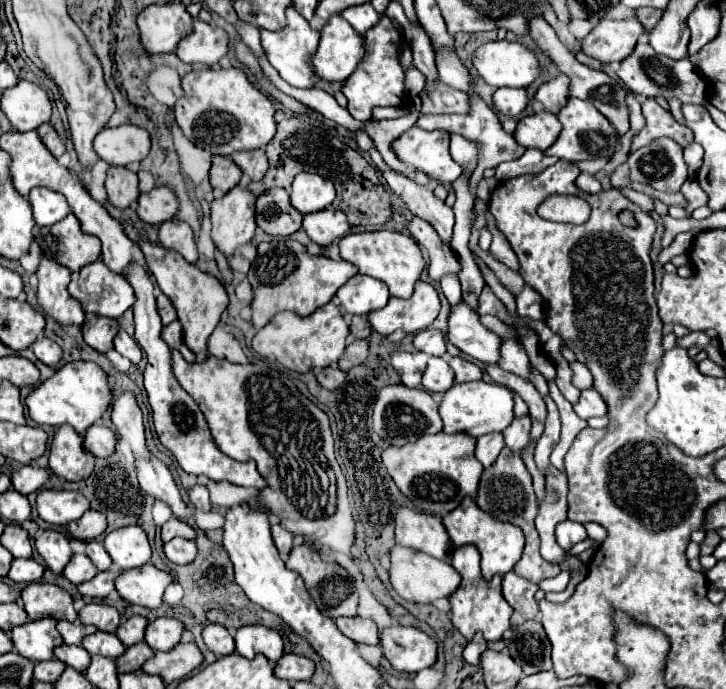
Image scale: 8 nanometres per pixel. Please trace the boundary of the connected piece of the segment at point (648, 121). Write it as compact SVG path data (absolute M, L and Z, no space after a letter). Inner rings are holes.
M645 99L643 101L643 117L645 117L645 127L633 135L629 153L649 145L653 139L659 139L659 137L669 137L681 147L689 145L687 141L685 143L679 141L679 133L671 131L671 125L673 125L671 113L669 111L661 111L661 105L655 99Z

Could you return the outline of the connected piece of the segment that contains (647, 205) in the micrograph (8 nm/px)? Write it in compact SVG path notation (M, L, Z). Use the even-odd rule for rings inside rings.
M619 188L619 190L630 201L640 206L643 210L651 211L654 209L654 203L649 195L638 192L631 188Z

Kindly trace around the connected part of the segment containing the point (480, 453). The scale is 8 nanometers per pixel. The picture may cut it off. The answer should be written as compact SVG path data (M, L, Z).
M501 433L481 435L481 437L477 439L475 457L481 461L483 467L489 467L489 465L497 459L497 455L499 455L499 451L501 451L503 447L505 447L505 443L503 443L503 435L501 435Z

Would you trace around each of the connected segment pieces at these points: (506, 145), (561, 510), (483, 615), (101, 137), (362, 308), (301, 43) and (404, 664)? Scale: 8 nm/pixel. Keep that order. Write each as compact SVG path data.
M475 93L471 97L471 113L467 115L424 115L419 117L417 125L424 130L444 130L449 133L457 133L473 143L479 145L479 165L473 172L469 179L469 187L472 192L475 191L479 180L483 178L483 172L489 167L497 167L499 163L503 161L513 161L513 159L519 159L523 153L525 153L525 147L521 147L511 133L505 133L495 111L483 101L479 99Z
M553 465L545 471L545 495L539 501L539 513L535 527L541 537L541 557L545 561L559 563L565 551L557 545L555 525L567 519L567 475Z
M463 545L461 549L453 549L451 555L451 565L461 573L463 581L459 589L451 595L451 615L453 615L453 625L461 631L465 639L471 639L477 631L485 635L487 641L499 641L503 631L509 629L509 619L513 609L509 609L509 603L505 601L501 593L501 575L495 575L491 581L485 581L481 577L480 554L474 545Z
M137 125L103 129L95 137L95 151L107 165L127 165L133 161L143 161L149 149L149 133Z
M357 273L337 291L337 297L345 313L367 315L389 301L389 289L383 281Z
M293 5L289 7L285 29L279 29L279 31L261 29L261 45L265 49L265 55L267 55L269 63L293 87L313 87L315 73L313 73L313 69L309 65L309 57L315 53L317 41L319 41L319 33L309 27L309 23L293 9Z
M393 625L381 631L383 653L393 669L417 673L437 661L437 643L415 627Z

